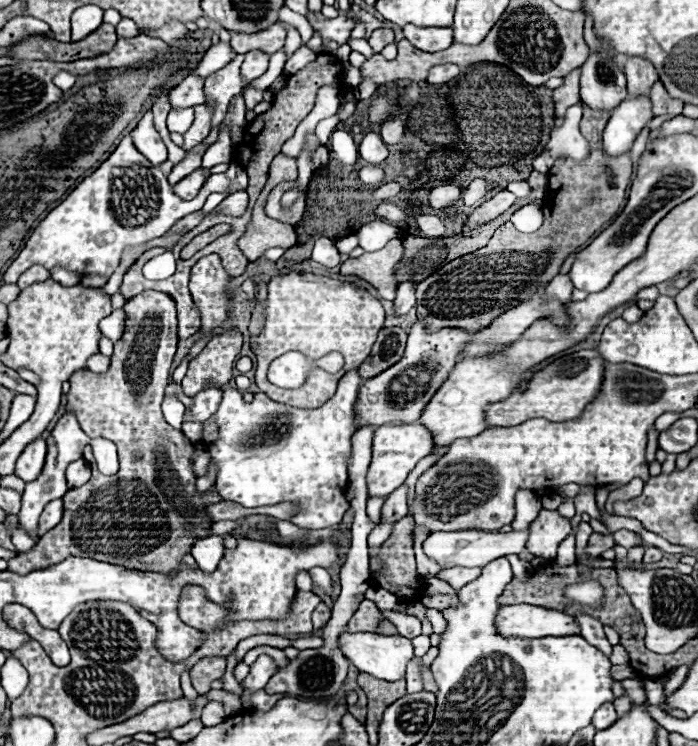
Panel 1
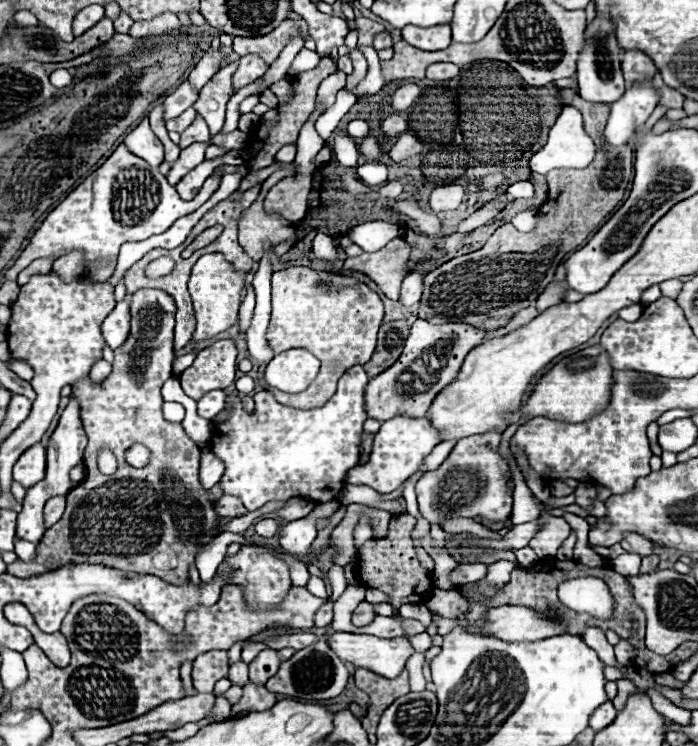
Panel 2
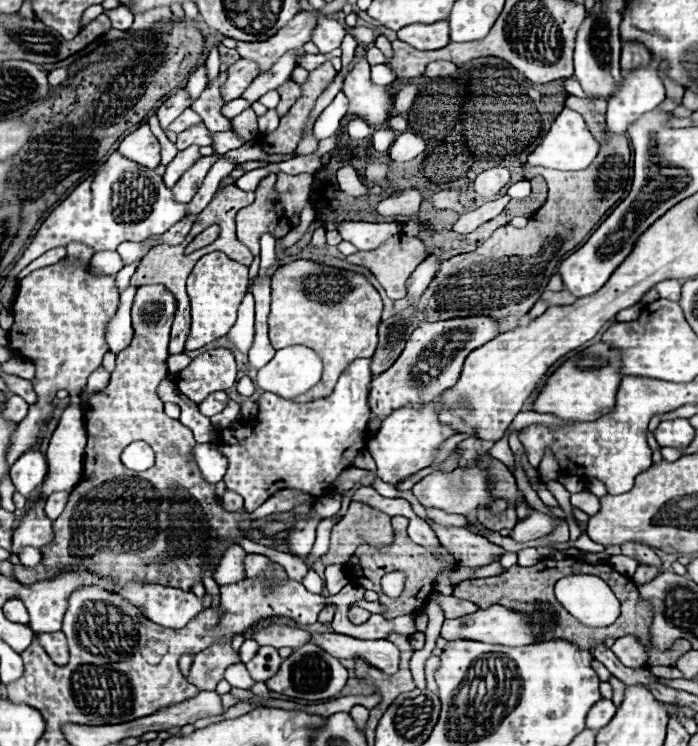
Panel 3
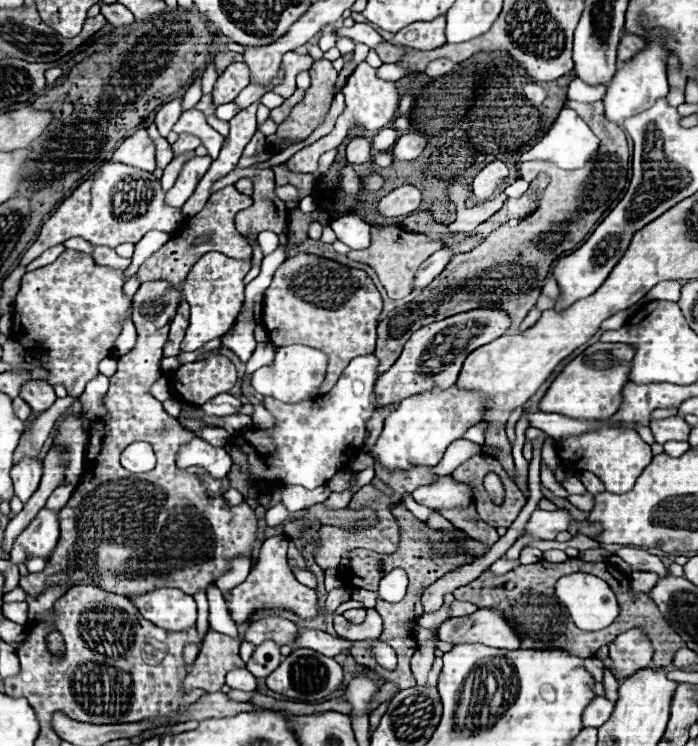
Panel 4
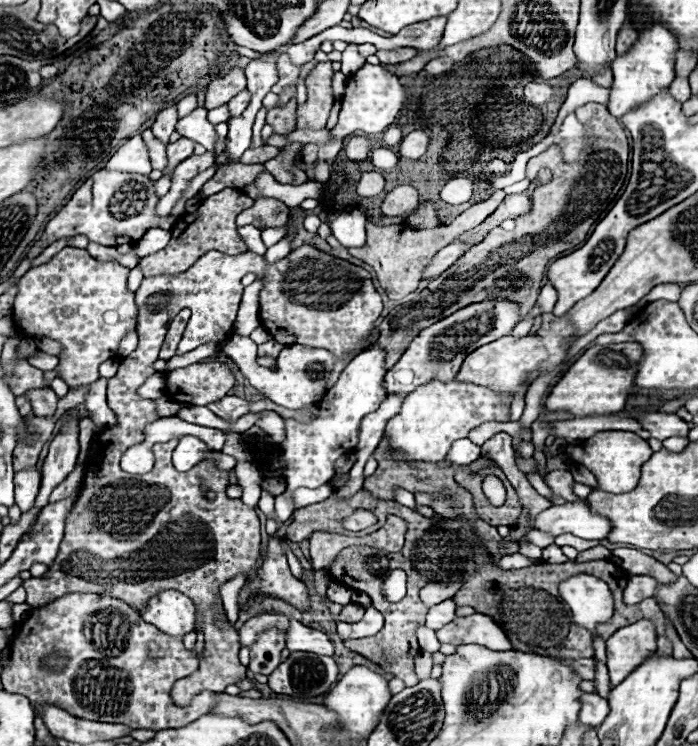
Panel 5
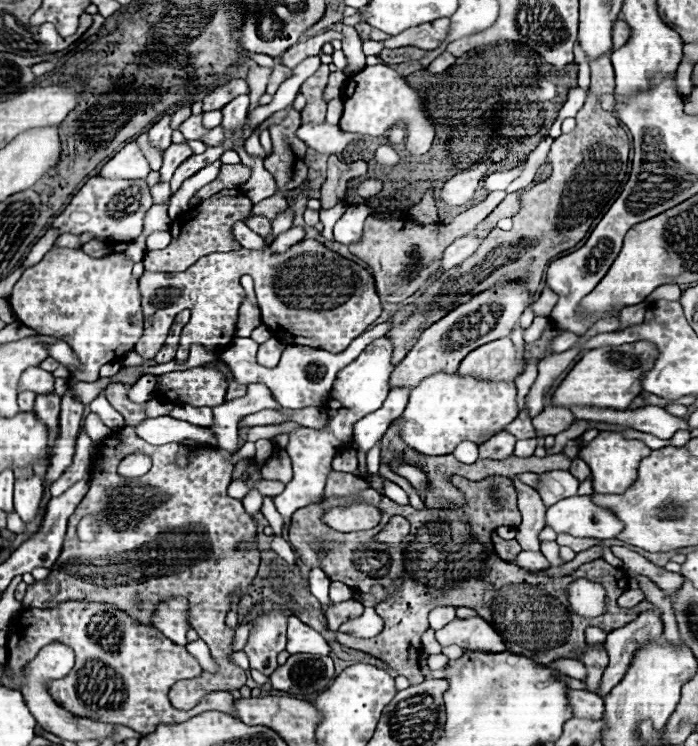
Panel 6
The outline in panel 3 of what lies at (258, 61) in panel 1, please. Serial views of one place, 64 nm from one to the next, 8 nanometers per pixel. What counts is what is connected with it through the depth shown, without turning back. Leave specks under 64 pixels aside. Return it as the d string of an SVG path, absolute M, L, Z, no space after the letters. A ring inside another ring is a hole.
M238 60L230 66L228 70L228 80L222 86L222 98L226 102L240 98L242 92L252 84L252 80L258 76L258 64L254 64L254 60Z

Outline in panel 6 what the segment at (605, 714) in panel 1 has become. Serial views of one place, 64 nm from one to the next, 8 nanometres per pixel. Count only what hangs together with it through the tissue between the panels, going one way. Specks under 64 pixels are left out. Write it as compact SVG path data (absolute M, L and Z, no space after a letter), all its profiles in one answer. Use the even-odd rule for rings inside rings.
M570 690L568 694L570 704L574 708L576 718L586 718L586 720L598 720L604 716L604 700L588 690Z

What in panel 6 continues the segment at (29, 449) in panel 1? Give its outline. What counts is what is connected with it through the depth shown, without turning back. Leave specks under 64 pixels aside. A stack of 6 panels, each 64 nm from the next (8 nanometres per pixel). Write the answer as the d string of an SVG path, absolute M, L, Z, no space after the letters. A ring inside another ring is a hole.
M32 474L32 476L28 476L28 478L16 480L14 508L16 508L16 512L20 514L20 518L22 518L24 522L34 520L34 516L38 514L42 492L44 492L42 478L38 478L36 474Z

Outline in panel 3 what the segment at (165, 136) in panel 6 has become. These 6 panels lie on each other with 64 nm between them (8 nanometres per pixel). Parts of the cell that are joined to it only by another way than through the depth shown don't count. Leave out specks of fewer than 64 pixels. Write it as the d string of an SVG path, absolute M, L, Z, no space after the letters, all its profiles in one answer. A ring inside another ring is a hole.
M186 88L178 90L174 96L170 96L168 100L164 100L164 104L156 112L158 118L160 118L160 126L164 130L168 130L168 124L172 120L176 120L186 108L190 108L190 104L192 104L192 98L188 96L188 90Z

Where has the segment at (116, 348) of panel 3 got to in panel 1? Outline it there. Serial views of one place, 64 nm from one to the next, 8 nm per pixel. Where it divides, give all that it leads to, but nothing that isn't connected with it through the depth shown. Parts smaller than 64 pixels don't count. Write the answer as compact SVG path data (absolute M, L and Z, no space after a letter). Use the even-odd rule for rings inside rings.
M114 310L110 316L106 316L106 320L100 322L100 332L112 342L120 340L124 332L124 310Z

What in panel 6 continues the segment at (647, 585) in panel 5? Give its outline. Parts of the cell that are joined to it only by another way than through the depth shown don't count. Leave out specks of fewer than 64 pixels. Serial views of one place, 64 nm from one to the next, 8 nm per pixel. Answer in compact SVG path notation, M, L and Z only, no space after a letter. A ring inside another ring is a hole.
M630 578L630 584L628 584L626 592L618 598L618 606L622 606L622 608L634 608L634 606L640 604L644 598L646 598L646 596L644 596L644 592L640 590L638 580L636 580L636 578Z

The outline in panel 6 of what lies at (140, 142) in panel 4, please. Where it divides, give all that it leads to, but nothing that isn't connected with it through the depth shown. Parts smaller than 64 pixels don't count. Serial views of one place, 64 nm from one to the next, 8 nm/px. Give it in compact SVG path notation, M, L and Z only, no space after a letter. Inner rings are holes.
M136 140L128 142L114 158L110 158L104 168L100 170L100 176L106 178L146 178L150 172L148 160L144 158L142 150L138 148Z

